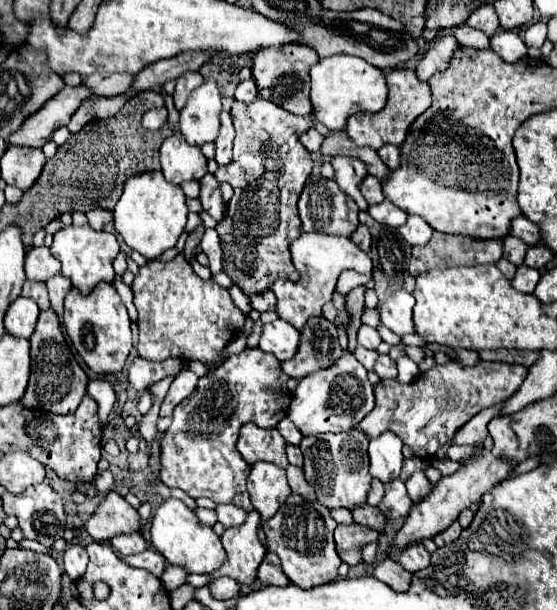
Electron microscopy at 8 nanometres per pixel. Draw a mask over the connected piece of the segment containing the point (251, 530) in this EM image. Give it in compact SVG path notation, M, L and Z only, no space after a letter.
M251 510L247 512L247 520L239 528L225 528L221 542L227 552L227 560L213 572L211 578L229 576L239 584L251 584L255 580L257 568L267 552L257 536L259 526L261 516L257 510Z

